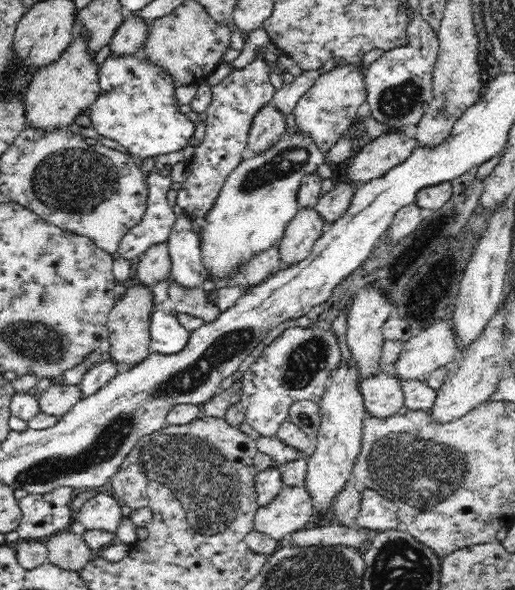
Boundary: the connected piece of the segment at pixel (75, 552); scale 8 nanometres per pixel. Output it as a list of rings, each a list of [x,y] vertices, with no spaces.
[[[72,531],[53,534],[45,539],[44,544],[48,549],[48,561],[69,571],[80,572],[97,554],[86,544],[82,535]]]

